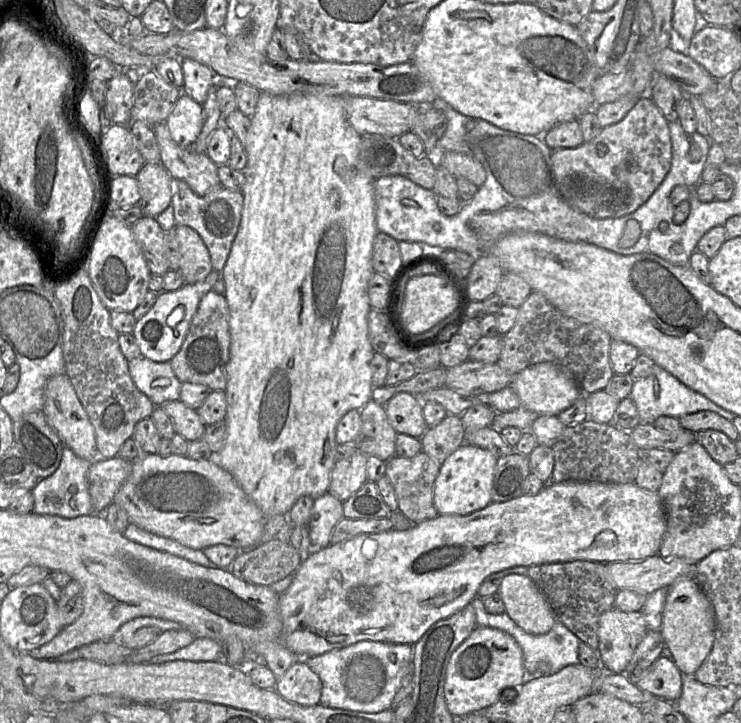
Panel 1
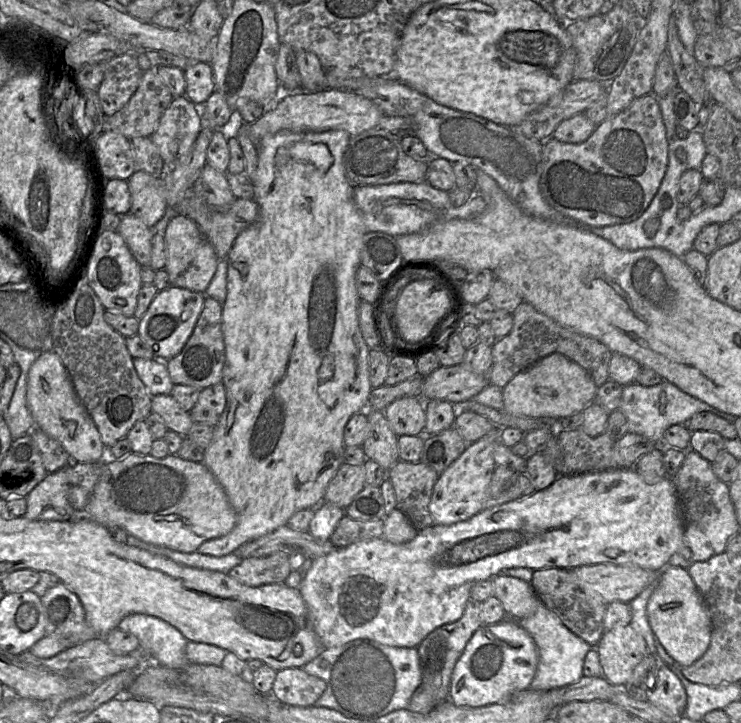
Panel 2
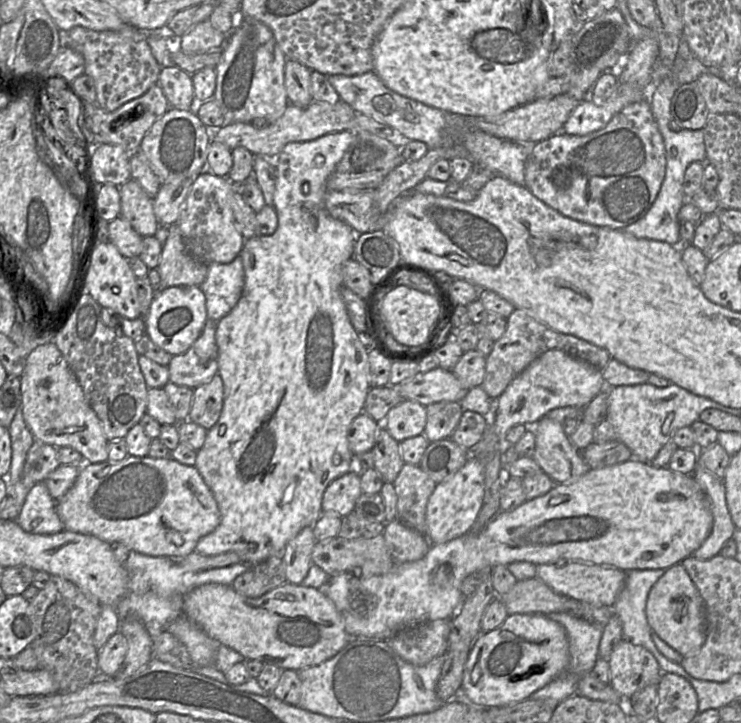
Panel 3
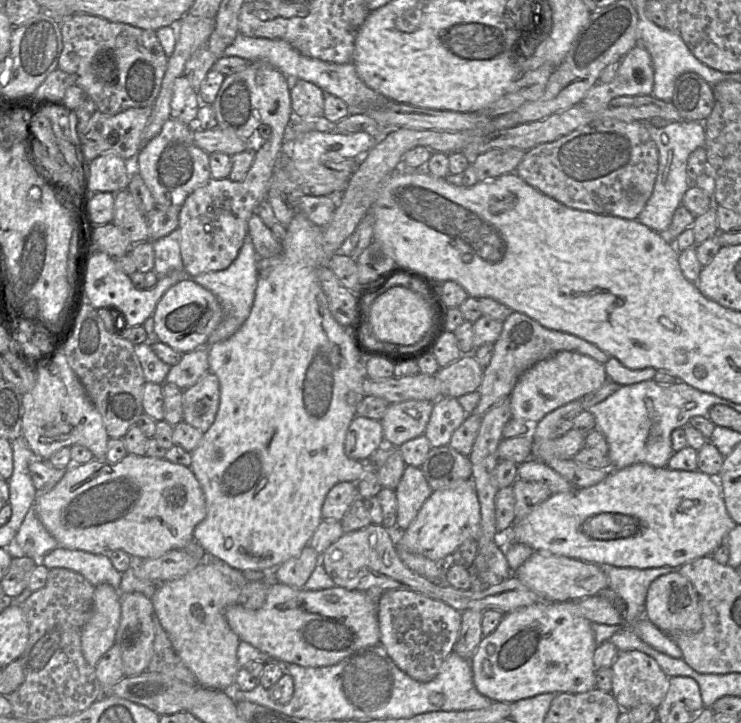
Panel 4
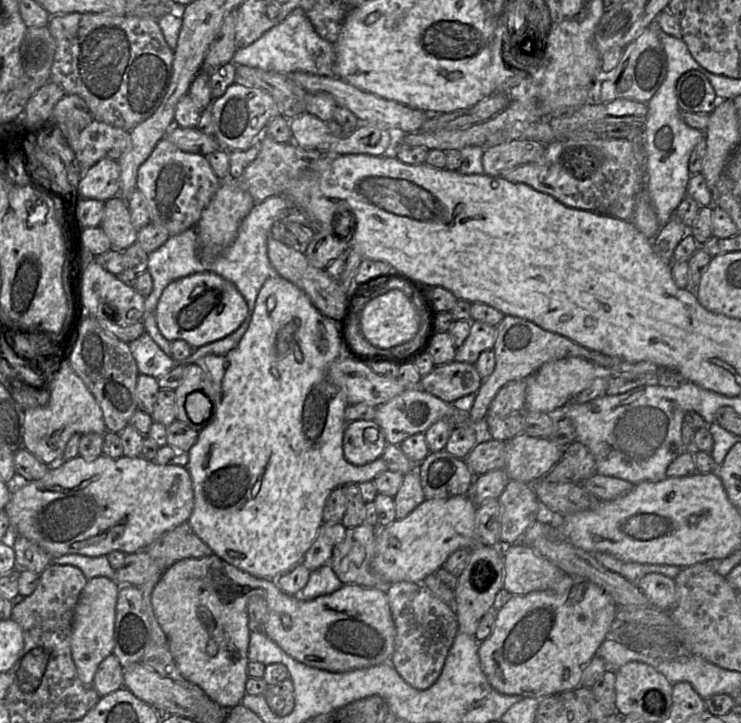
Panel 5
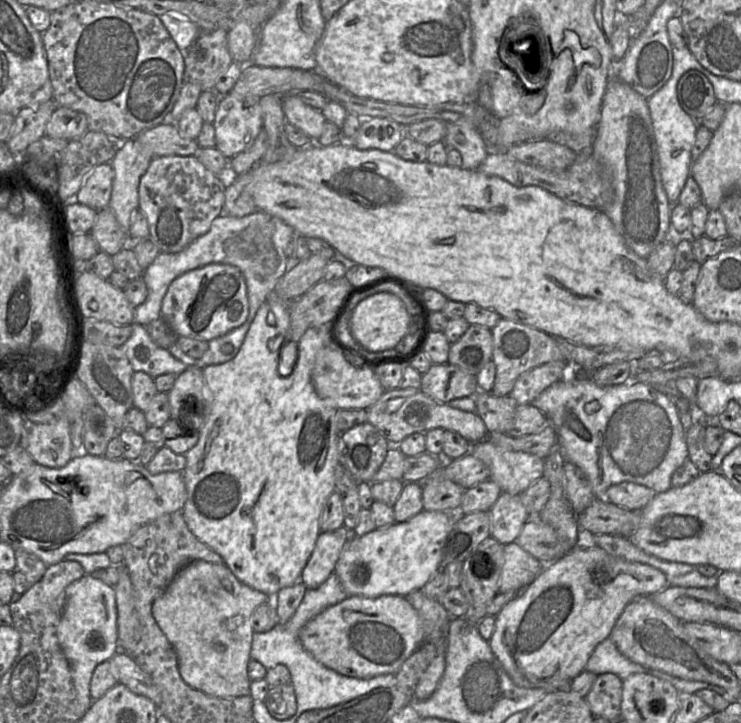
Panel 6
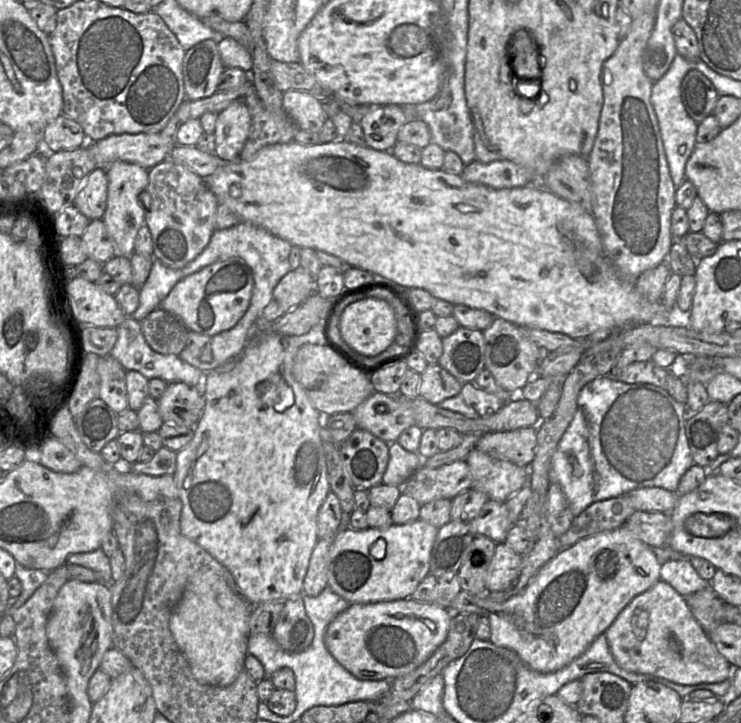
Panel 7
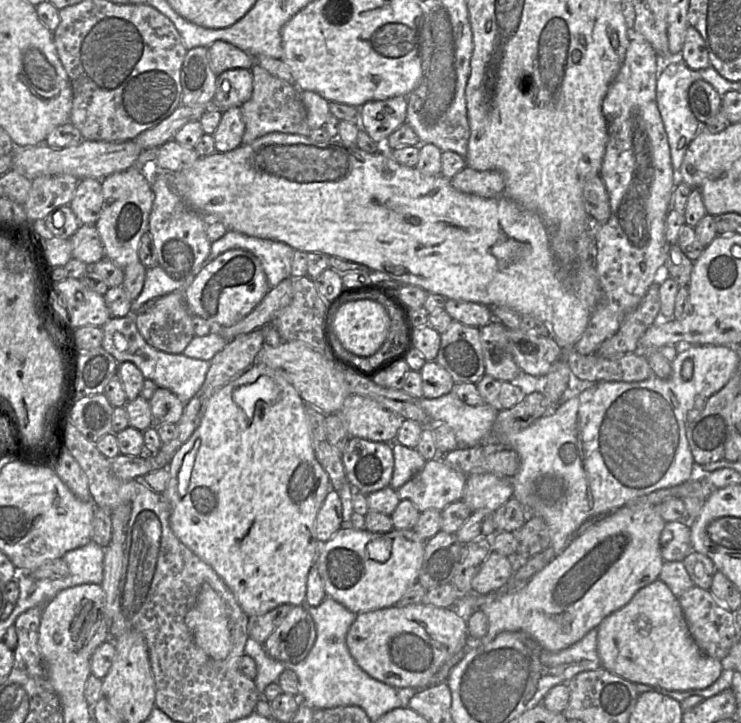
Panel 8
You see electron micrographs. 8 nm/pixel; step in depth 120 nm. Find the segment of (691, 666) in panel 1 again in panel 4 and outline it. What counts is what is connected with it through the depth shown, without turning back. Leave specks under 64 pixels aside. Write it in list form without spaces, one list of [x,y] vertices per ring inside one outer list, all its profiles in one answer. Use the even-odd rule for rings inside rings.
[[[678,570],[659,576],[650,584],[645,603],[645,618],[668,635],[695,634],[703,628],[698,594],[691,582]]]

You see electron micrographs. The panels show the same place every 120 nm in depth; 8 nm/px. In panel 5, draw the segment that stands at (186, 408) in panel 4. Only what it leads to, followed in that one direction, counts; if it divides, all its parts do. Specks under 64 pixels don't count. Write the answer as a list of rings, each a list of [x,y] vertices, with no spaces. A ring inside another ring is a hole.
[[[201,363],[185,365],[183,381],[174,391],[176,402],[176,420],[181,421],[191,429],[200,432],[211,422],[214,413],[209,419],[204,420],[202,423],[196,424],[191,421],[186,413],[185,401],[187,396],[195,391],[208,395],[210,399],[212,398],[211,381],[203,365]]]

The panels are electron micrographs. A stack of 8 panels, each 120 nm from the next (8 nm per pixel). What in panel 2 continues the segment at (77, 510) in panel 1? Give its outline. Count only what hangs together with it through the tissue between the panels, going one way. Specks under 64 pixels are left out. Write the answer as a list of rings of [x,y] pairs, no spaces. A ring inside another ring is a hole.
[[[67,468],[49,473],[27,496],[27,511],[24,515],[30,520],[66,521],[76,517],[76,510],[68,500]]]

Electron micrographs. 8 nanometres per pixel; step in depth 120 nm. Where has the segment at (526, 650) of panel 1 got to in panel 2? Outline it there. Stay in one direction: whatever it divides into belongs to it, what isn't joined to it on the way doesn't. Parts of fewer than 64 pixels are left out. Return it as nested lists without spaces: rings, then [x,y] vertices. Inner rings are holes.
[[[542,603],[534,614],[516,621],[531,635],[538,650],[537,671],[530,689],[550,691],[573,684],[583,677],[585,656],[592,646],[571,632],[554,612]]]

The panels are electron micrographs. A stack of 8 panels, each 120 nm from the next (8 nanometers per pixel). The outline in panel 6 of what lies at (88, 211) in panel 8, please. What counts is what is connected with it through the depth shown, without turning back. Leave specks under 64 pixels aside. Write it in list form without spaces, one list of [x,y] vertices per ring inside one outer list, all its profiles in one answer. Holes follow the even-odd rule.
[[[111,163],[94,167],[83,181],[78,193],[77,202],[96,211],[108,207],[114,180]]]

